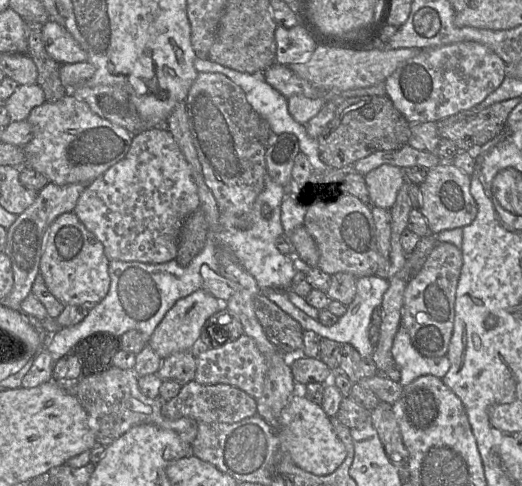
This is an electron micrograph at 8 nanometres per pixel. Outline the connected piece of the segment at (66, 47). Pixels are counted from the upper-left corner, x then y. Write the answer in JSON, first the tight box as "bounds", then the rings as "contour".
{"bounds":[42,19,87,65],"contour":[[[52,19],[43,24],[42,40],[47,53],[60,65],[87,61],[87,53],[79,43],[63,26]]]}

